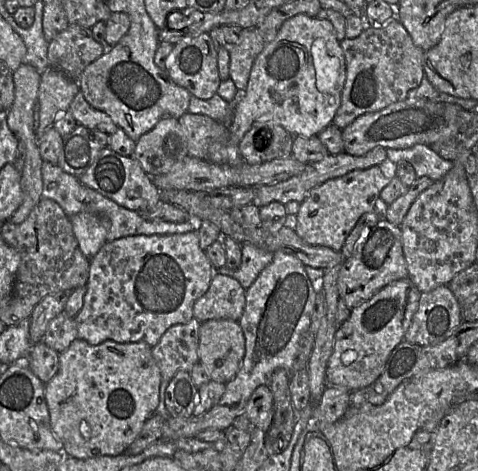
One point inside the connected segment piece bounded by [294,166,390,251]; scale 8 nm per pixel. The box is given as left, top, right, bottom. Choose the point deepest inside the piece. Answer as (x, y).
(329, 212)

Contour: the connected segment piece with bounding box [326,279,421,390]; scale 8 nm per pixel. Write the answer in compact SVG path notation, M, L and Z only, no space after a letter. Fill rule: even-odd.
M402 279L384 286L369 300L351 309L349 318L335 333L333 352L326 368L326 387L343 386L349 390L357 390L371 385L383 372L393 349L404 340L405 332L418 309L420 295L421 292L409 279Z

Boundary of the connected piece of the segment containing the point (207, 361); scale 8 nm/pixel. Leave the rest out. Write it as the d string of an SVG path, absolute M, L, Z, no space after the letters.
M229 319L202 322L198 354L211 380L225 384L232 380L245 355L245 337L239 322Z

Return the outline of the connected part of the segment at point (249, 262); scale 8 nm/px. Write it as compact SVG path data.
M249 243L241 244L242 260L238 269L230 270L226 266L215 269L214 273L226 274L235 278L247 290L260 272L271 263L273 253Z

